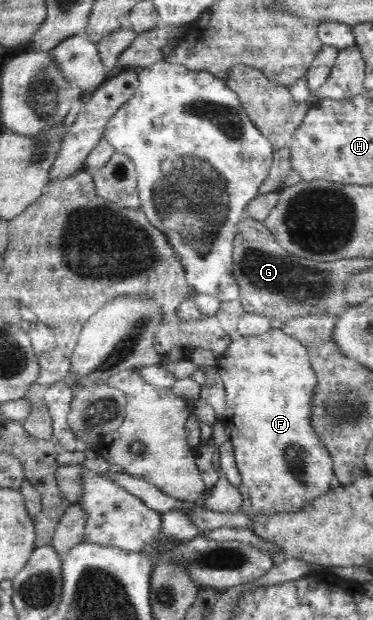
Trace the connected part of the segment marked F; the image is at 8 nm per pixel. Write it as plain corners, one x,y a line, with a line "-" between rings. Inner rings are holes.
274,325
263,335
234,338
227,351
220,355
217,366
226,389
224,421
229,424
235,462
242,478
238,488
243,495
241,511
255,517
297,514
309,508
331,489
334,464
311,421
311,395
317,385
317,376
307,348
287,335
281,326

